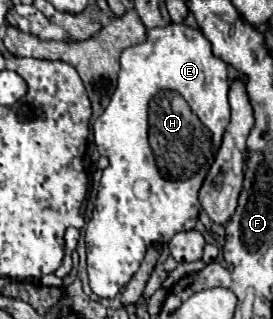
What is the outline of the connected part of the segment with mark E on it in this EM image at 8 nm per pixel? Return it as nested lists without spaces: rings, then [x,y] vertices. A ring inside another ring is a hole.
[[[186,24],[152,28],[148,30],[146,42],[122,52],[120,64],[122,68],[116,92],[112,94],[108,108],[92,126],[96,148],[108,158],[110,166],[102,174],[92,220],[86,224],[90,286],[96,296],[110,300],[128,284],[128,278],[134,276],[150,244],[166,244],[174,234],[192,230],[200,212],[198,190],[204,182],[206,170],[184,182],[164,180],[158,172],[148,144],[150,98],[158,90],[178,90],[178,94],[182,94],[190,108],[198,114],[202,124],[212,132],[214,146],[220,146],[222,134],[230,122],[228,70],[226,64],[212,54],[210,40],[200,30]],[[136,180],[148,180],[150,196],[146,200],[136,198]]]

